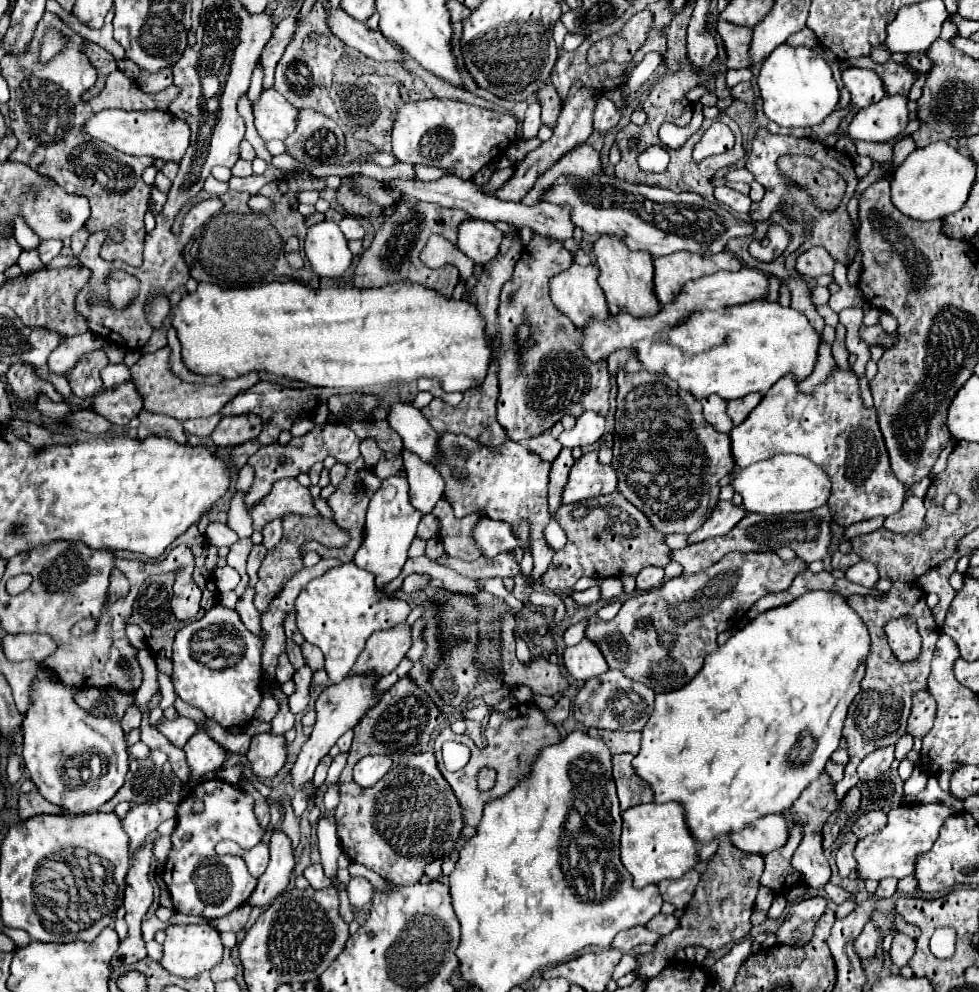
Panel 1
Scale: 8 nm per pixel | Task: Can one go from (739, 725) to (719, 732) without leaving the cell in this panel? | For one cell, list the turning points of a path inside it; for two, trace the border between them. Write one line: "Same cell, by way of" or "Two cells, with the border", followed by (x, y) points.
Same cell, by way of (728, 728)

